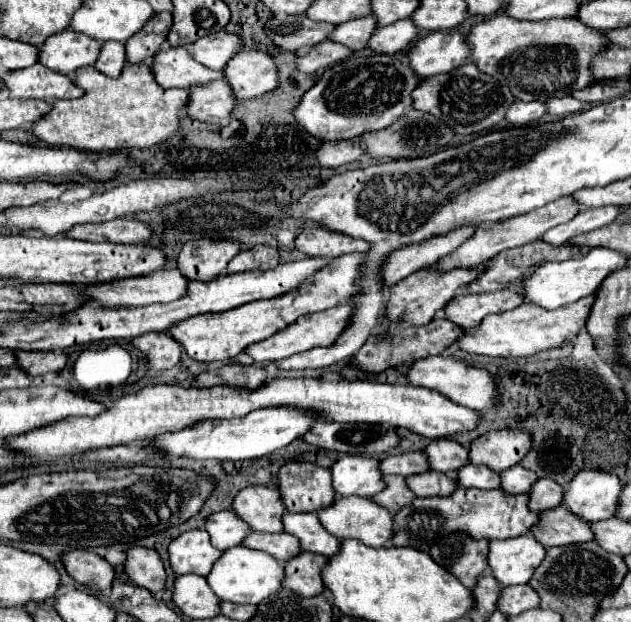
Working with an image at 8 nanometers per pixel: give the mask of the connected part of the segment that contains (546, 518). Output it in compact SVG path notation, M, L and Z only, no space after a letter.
M565 506L539 512L539 522L531 528L531 534L545 548L593 540L589 524L571 514Z

